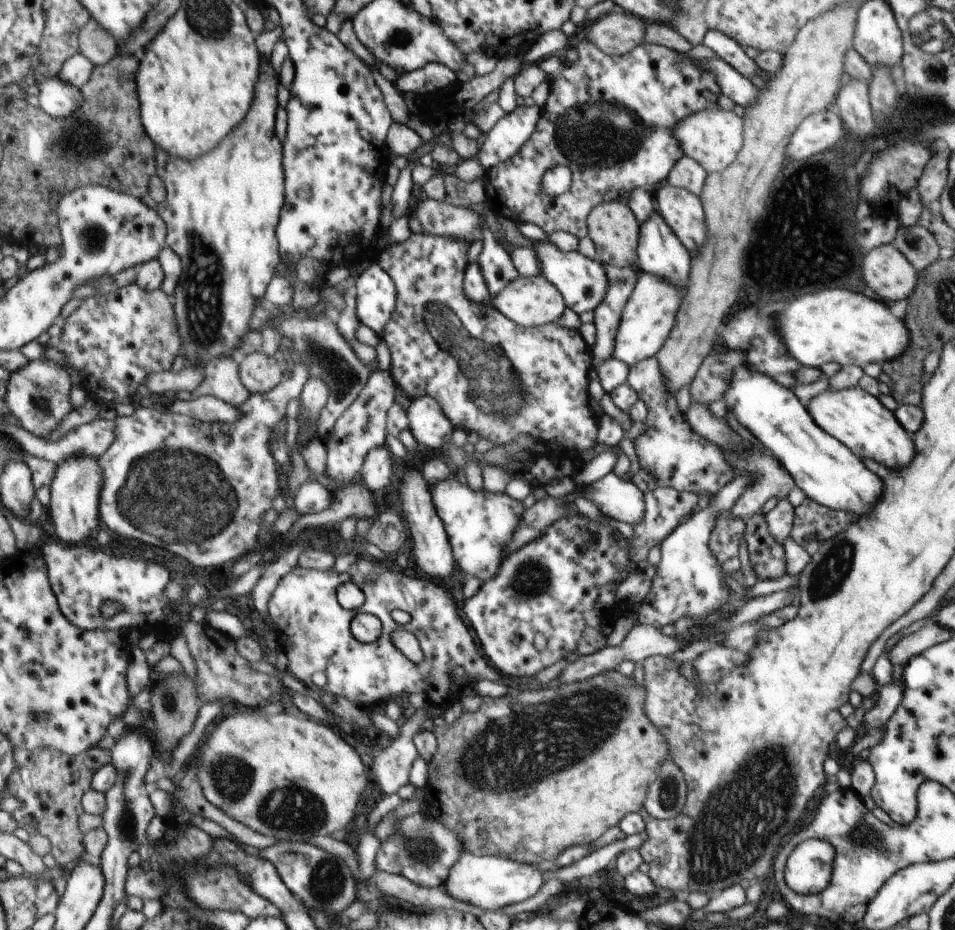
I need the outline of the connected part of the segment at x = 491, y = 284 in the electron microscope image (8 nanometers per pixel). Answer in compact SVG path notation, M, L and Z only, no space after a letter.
M480 216L482 236L482 248L477 256L481 276L485 281L490 297L494 297L504 289L507 283L515 280L520 274L515 270L511 257L503 250L503 247L493 238L491 231Z

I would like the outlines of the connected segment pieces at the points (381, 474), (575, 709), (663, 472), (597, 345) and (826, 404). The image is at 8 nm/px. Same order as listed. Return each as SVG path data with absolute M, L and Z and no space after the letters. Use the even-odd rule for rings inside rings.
M386 445L371 450L362 464L362 475L359 477L359 482L371 492L385 492L391 485L389 477L393 472L392 457Z
M617 668L606 670L585 680L585 682L561 683L557 687L540 687L541 690L515 690L507 689L499 701L491 701L481 704L474 713L461 713L450 726L429 726L436 738L436 751L427 765L427 780L424 787L423 802L426 814L437 819L442 825L455 831L462 838L464 850L472 855L497 855L519 863L539 863L547 860L555 861L555 858L569 846L585 846L599 838L607 828L615 826L621 819L637 810L645 808L646 792L650 784L657 778L663 763L669 760L670 746L666 743L666 737L647 718L645 710L646 690L643 684L637 684L631 677L626 677ZM485 712L505 712L500 718L487 718ZM455 786L455 792L461 796L459 802L455 802L455 812L449 814L447 822L447 788Z
M654 356L630 366L626 384L638 393L638 398L646 406L647 414L642 421L645 431L632 441L632 445L638 466L654 478L657 487L712 497L735 477L734 468L727 463L723 450L690 427L674 394L666 388L666 377L662 375L661 365Z
M603 265L609 281L606 295L598 307L594 308L592 323L596 328L594 343L593 367L602 365L603 362L614 358L615 335L619 326L621 311L627 298L634 287L637 271L630 268L612 267Z
M858 386L833 390L827 388L823 394L810 399L805 406L814 423L835 440L846 445L856 457L869 458L883 464L887 470L903 468L915 456L913 437L902 428L894 413L887 409L878 398L865 394Z

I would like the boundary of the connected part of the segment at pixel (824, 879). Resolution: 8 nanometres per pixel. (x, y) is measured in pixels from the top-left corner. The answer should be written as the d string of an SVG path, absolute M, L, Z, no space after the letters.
M805 840L790 852L787 864L787 886L798 894L810 894L823 890L828 885L833 847L822 840Z

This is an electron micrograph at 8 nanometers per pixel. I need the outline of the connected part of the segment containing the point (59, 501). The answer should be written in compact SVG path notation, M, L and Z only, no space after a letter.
M87 453L73 455L58 464L58 469L49 486L50 514L58 540L69 544L79 544L87 540L97 528L103 528L100 515L102 490L104 487L104 468L100 465L99 457Z

